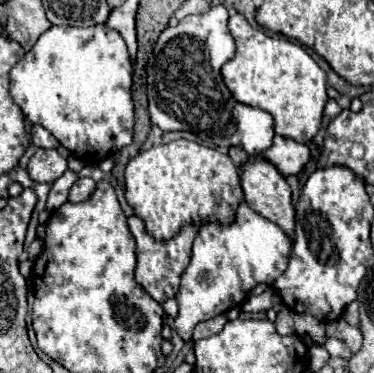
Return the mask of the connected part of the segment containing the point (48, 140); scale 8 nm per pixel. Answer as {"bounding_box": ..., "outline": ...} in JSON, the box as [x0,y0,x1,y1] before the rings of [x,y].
{"bounding_box":[32,125,58,149],"outline":[[[32,125],[32,143],[42,149],[58,147],[58,139],[50,131],[46,131],[42,125]]]}

